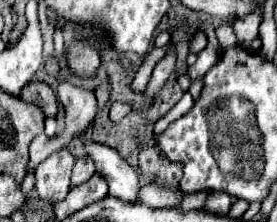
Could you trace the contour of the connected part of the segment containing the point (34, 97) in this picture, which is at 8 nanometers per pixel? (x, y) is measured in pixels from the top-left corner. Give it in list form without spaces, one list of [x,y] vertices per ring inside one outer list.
[[[31,82],[29,86],[25,86],[21,90],[19,98],[27,100],[27,102],[33,102],[35,106],[39,104],[39,108],[45,112],[45,116],[55,116],[57,114],[57,96],[53,94],[49,84],[45,84],[45,82]]]

